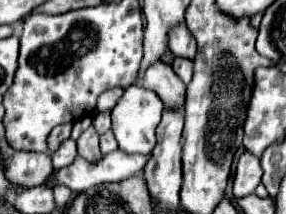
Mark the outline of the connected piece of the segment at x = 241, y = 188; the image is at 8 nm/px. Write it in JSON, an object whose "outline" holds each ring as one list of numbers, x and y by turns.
{"outline":[[249,152,241,154,241,158,237,162,235,180,233,180,235,198,243,198,247,194,253,194,255,188,261,184,261,176,263,176,263,170,259,166,259,160]]}

